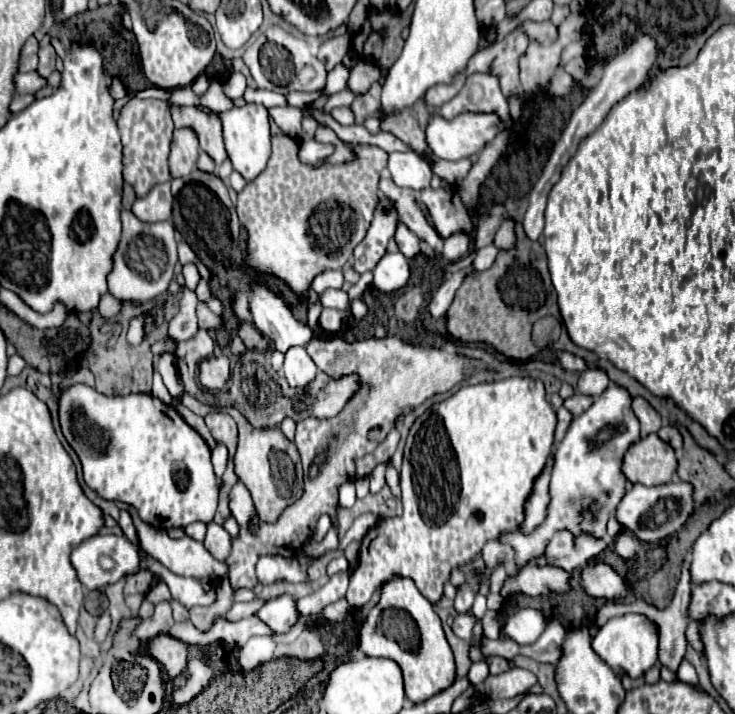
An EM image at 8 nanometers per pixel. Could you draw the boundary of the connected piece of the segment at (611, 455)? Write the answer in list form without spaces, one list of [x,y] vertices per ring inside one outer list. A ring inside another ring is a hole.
[[[610,385],[600,397],[596,397],[594,405],[582,415],[572,419],[572,425],[558,445],[554,455],[554,469],[550,481],[550,507],[546,521],[536,527],[530,535],[522,533],[502,533],[500,541],[508,543],[516,551],[514,571],[520,571],[534,555],[542,555],[542,547],[550,541],[550,535],[558,529],[570,531],[586,531],[598,537],[606,537],[606,521],[614,513],[614,507],[624,495],[624,475],[620,471],[622,455],[626,449],[640,439],[640,423],[632,411],[632,395],[620,387]],[[606,429],[610,431],[610,439],[604,443],[596,443],[598,433]]]

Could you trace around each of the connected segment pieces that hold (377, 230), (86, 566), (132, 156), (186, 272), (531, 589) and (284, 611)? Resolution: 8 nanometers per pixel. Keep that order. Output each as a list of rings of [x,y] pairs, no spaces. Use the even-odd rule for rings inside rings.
[[[380,193],[380,203],[374,211],[374,221],[368,229],[368,235],[354,249],[354,271],[366,273],[376,267],[376,263],[386,253],[388,241],[394,237],[394,227],[398,223],[398,213],[394,205]]]
[[[94,535],[74,549],[72,565],[86,589],[100,589],[140,569],[138,547],[132,545],[124,535]],[[102,555],[116,563],[112,571],[104,571],[100,567]]]
[[[130,99],[126,107],[122,107],[118,117],[118,129],[122,133],[124,147],[124,181],[130,183],[138,197],[146,195],[154,185],[170,181],[168,173],[168,151],[172,141],[172,117],[166,101],[158,99]]]
[[[184,265],[184,269],[182,269],[182,275],[184,275],[184,279],[186,279],[186,287],[188,289],[196,289],[196,283],[198,283],[198,279],[200,279],[200,273],[198,273],[198,269],[196,269],[196,265]]]
[[[524,567],[520,573],[508,575],[500,595],[548,595],[548,593],[566,593],[570,573],[558,567]]]
[[[278,595],[276,599],[270,599],[258,611],[258,619],[268,623],[276,633],[288,633],[300,619],[296,599],[292,595]]]

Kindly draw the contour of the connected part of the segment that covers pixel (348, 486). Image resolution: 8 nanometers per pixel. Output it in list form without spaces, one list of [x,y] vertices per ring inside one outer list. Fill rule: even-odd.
[[[348,481],[340,487],[340,507],[350,509],[354,507],[354,503],[356,503],[356,487],[354,487],[354,481]]]

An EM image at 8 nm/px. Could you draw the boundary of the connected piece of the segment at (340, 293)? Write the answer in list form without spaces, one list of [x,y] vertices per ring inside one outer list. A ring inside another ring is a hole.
[[[326,289],[322,295],[316,295],[314,291],[310,291],[310,297],[308,301],[320,301],[324,307],[332,307],[332,309],[338,309],[338,311],[344,311],[350,307],[350,299],[348,299],[348,293],[344,289]]]

